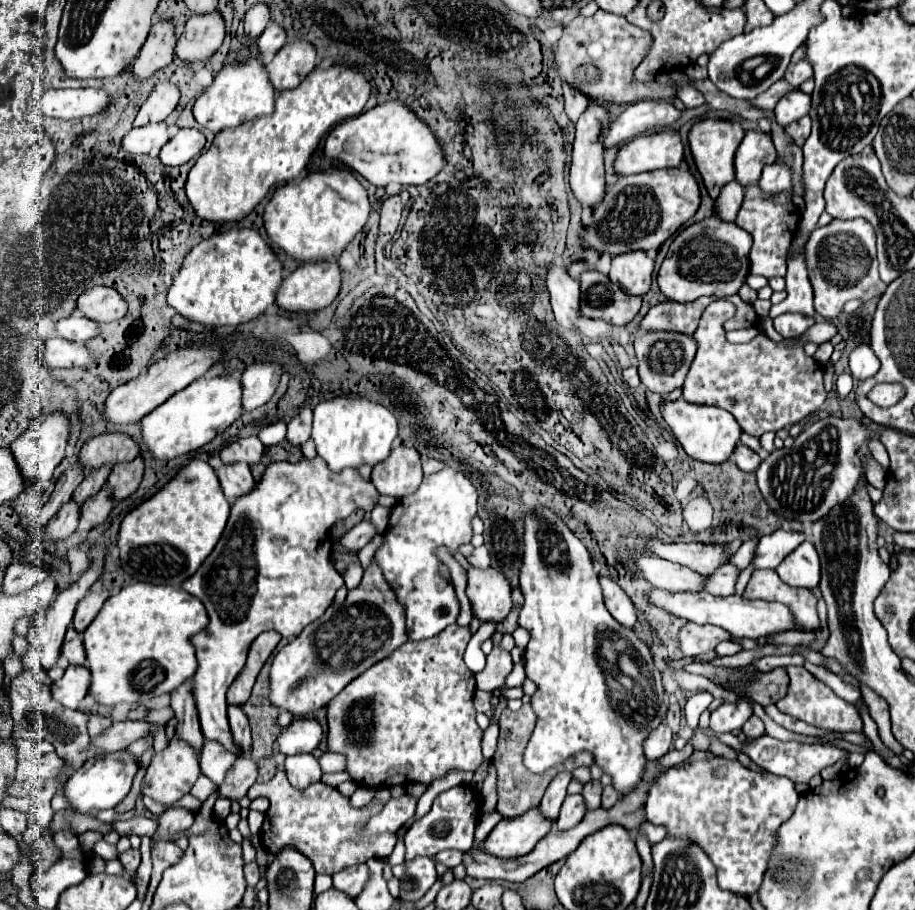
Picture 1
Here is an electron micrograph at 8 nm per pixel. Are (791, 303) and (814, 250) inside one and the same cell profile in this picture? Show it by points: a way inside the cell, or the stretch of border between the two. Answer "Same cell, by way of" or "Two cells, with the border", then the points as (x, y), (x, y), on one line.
Two cells, with the border (803, 252), (808, 277), (811, 286), (813, 287), (814, 307), (817, 318)

